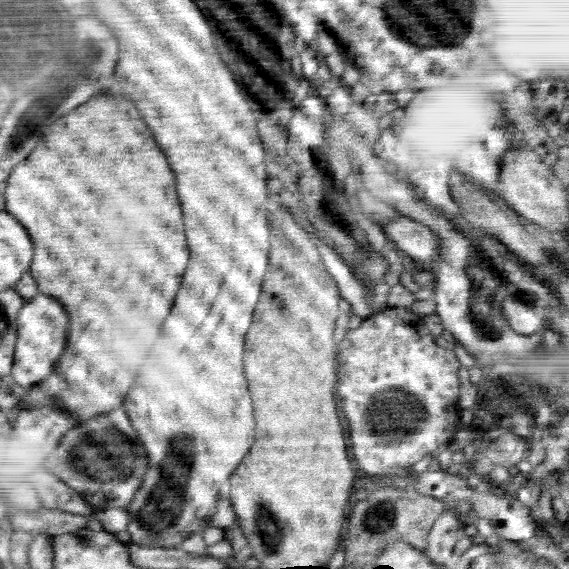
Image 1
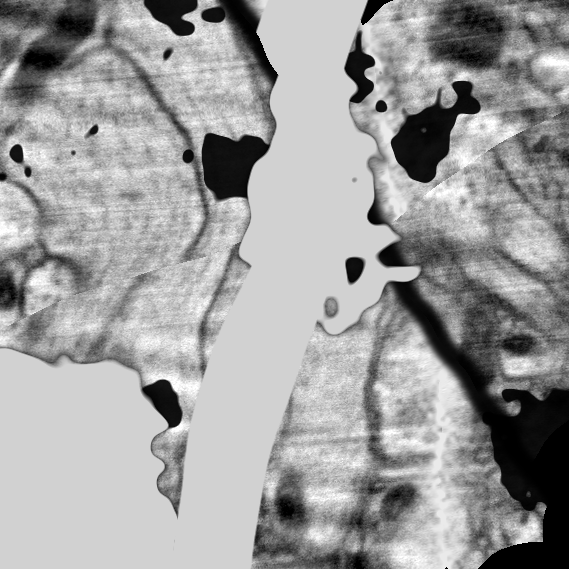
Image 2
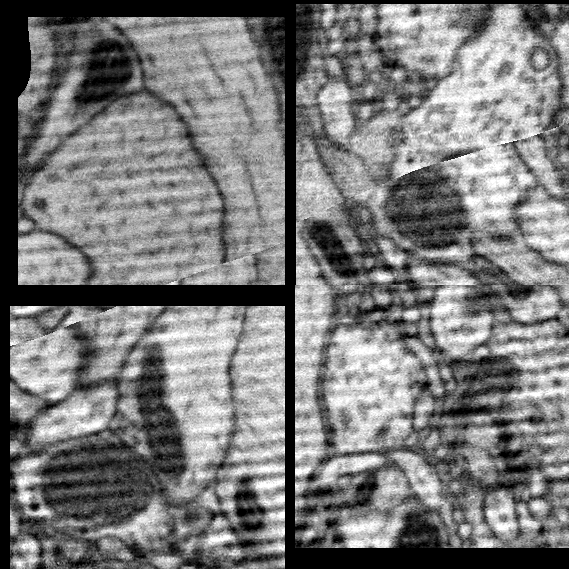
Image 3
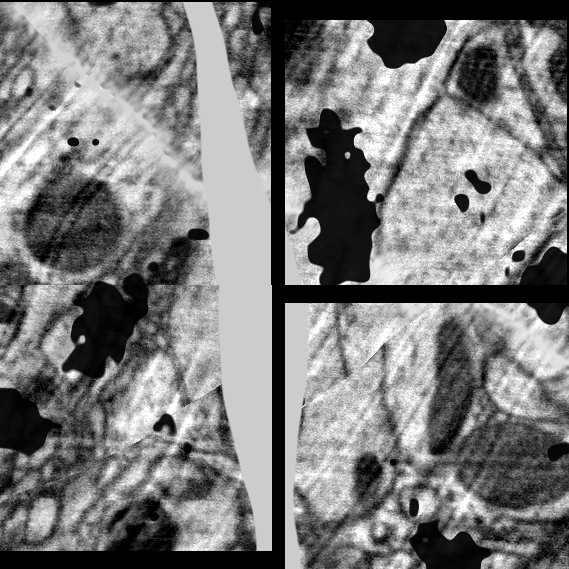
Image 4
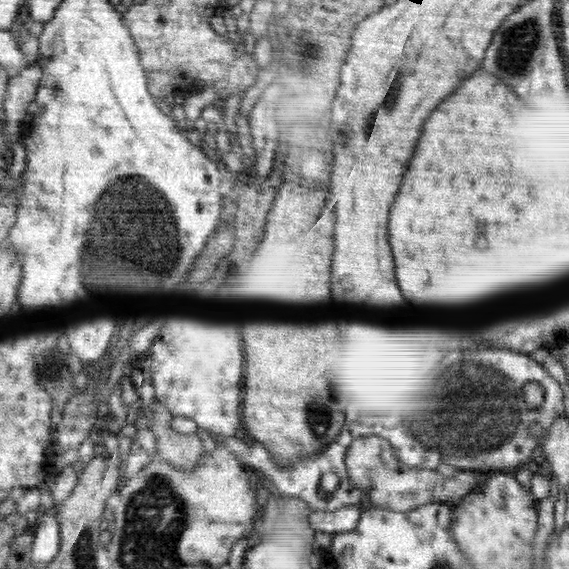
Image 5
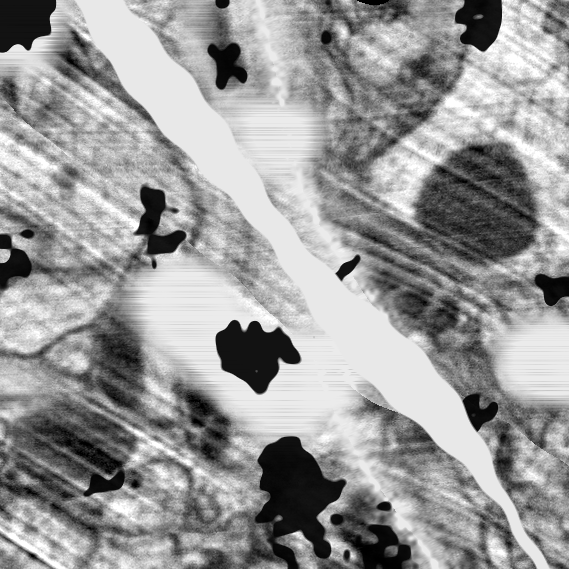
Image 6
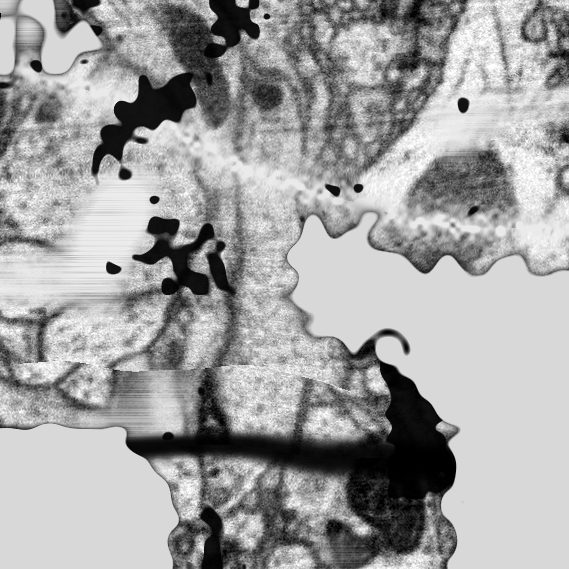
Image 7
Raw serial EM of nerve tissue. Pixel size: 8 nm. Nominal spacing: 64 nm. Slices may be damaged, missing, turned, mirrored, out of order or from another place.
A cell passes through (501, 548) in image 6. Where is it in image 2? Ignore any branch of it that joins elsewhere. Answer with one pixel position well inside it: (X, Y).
(521, 529)

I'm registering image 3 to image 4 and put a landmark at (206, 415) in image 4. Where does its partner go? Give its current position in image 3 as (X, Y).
(340, 418)

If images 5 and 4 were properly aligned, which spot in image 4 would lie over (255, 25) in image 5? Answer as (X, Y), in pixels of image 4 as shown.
(232, 6)

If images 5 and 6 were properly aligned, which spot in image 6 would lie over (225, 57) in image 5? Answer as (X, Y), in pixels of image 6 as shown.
(380, 47)

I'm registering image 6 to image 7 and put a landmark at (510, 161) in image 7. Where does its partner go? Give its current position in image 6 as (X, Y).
(528, 153)

